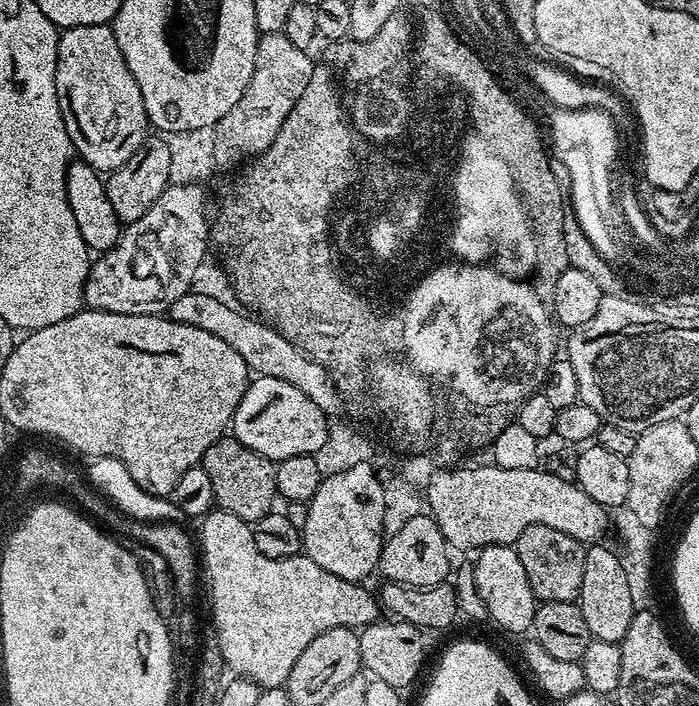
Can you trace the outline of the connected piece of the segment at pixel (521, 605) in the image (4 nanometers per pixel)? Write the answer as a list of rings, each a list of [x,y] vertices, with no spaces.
[[[495,544],[489,548],[479,549],[475,553],[474,563],[476,567],[474,578],[477,582],[478,594],[481,595],[488,611],[488,620],[508,632],[527,633],[534,622],[538,601],[530,590],[530,581],[526,578],[522,558],[518,558],[515,547]]]

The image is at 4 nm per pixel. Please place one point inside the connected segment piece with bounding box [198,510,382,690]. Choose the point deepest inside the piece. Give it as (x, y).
(265, 611)

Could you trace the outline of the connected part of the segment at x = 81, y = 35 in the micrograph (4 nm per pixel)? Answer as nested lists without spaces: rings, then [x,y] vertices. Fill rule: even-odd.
[[[107,24],[94,26],[74,26],[60,32],[60,41],[56,47],[56,73],[54,82],[58,90],[58,106],[62,110],[62,122],[66,122],[66,134],[70,134],[75,155],[101,174],[110,174],[115,168],[132,159],[149,135],[150,125],[146,106],[142,102],[142,90],[118,50],[111,27]]]

